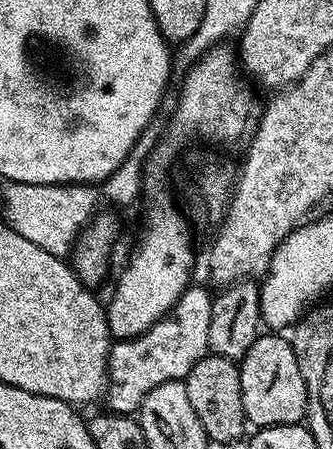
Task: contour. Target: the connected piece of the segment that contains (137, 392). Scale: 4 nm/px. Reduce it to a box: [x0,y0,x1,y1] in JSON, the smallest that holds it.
[108,287,214,414]

